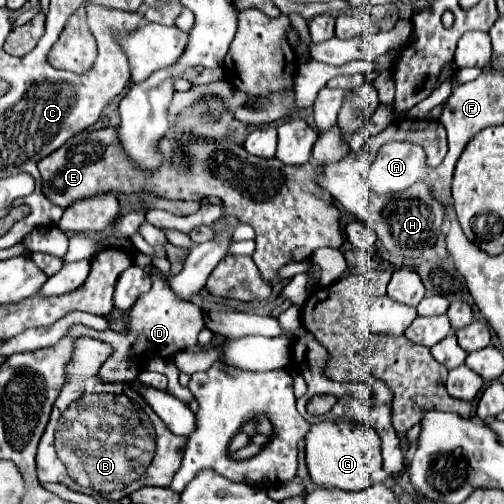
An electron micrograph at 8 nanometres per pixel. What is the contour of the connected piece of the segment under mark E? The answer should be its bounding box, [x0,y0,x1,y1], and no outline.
[40,126,344,282]

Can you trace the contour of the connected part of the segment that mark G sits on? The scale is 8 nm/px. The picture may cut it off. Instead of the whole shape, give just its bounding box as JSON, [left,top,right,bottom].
[306,422,382,490]

